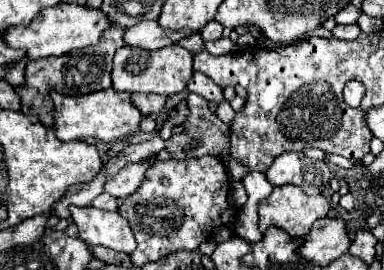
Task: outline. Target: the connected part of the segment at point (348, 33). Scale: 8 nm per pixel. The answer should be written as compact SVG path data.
M350 24L350 26L336 26L336 28L332 30L332 34L334 34L336 38L352 40L352 38L356 38L356 36L360 34L360 26L358 26L358 24Z

